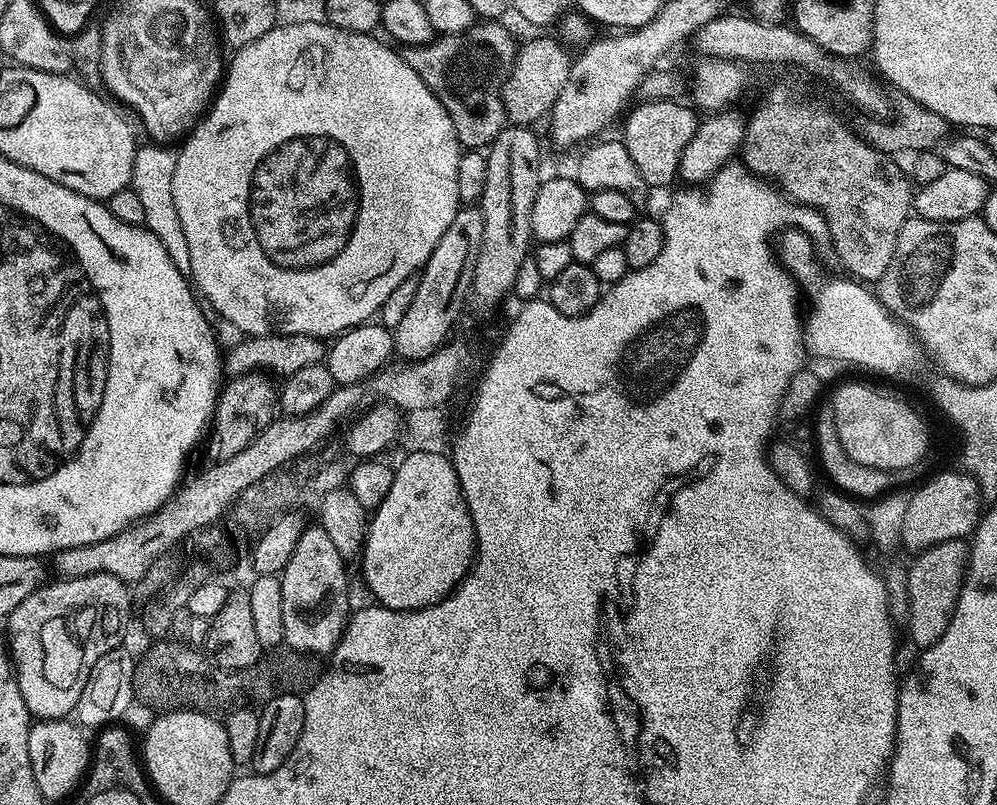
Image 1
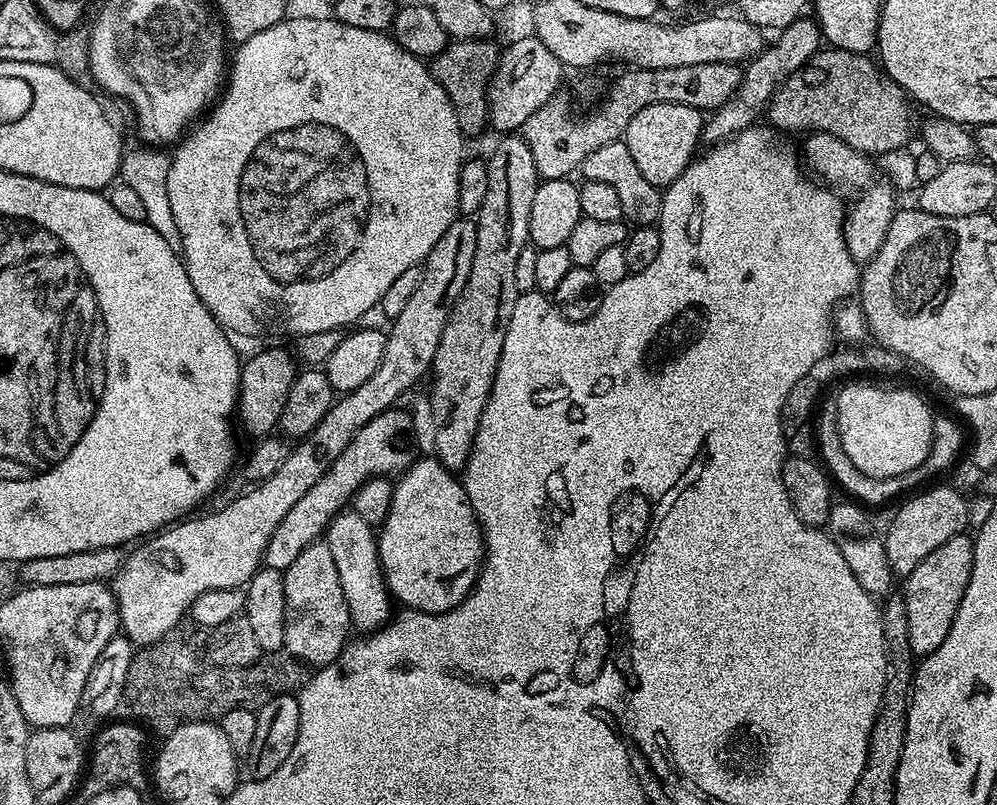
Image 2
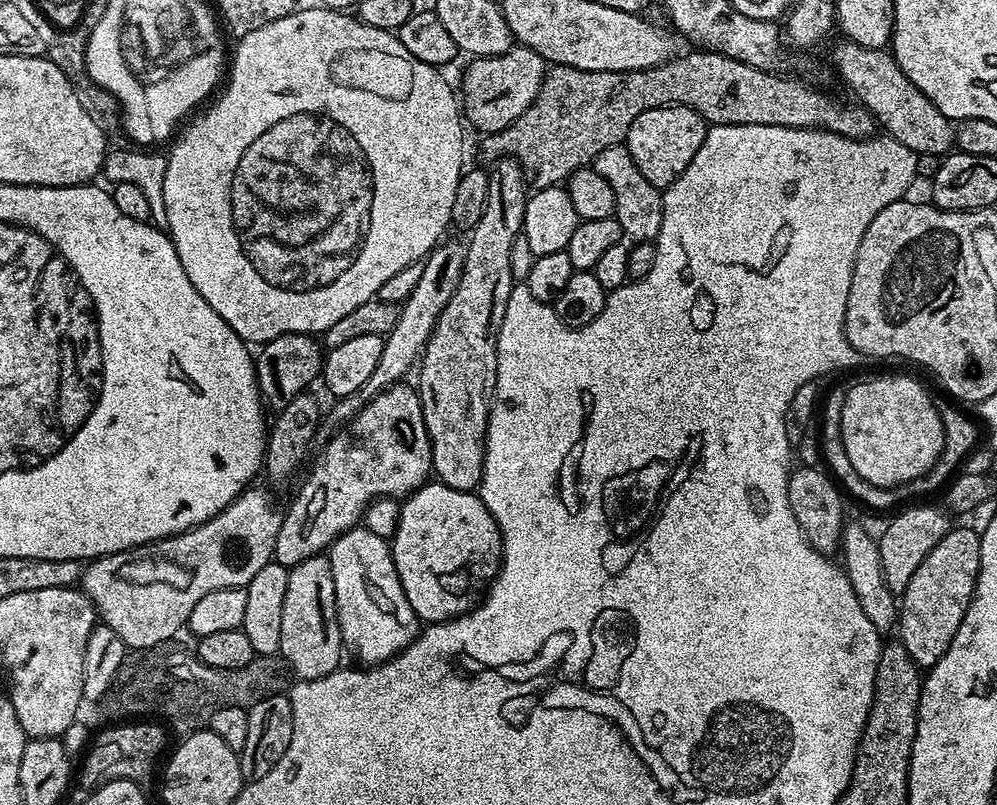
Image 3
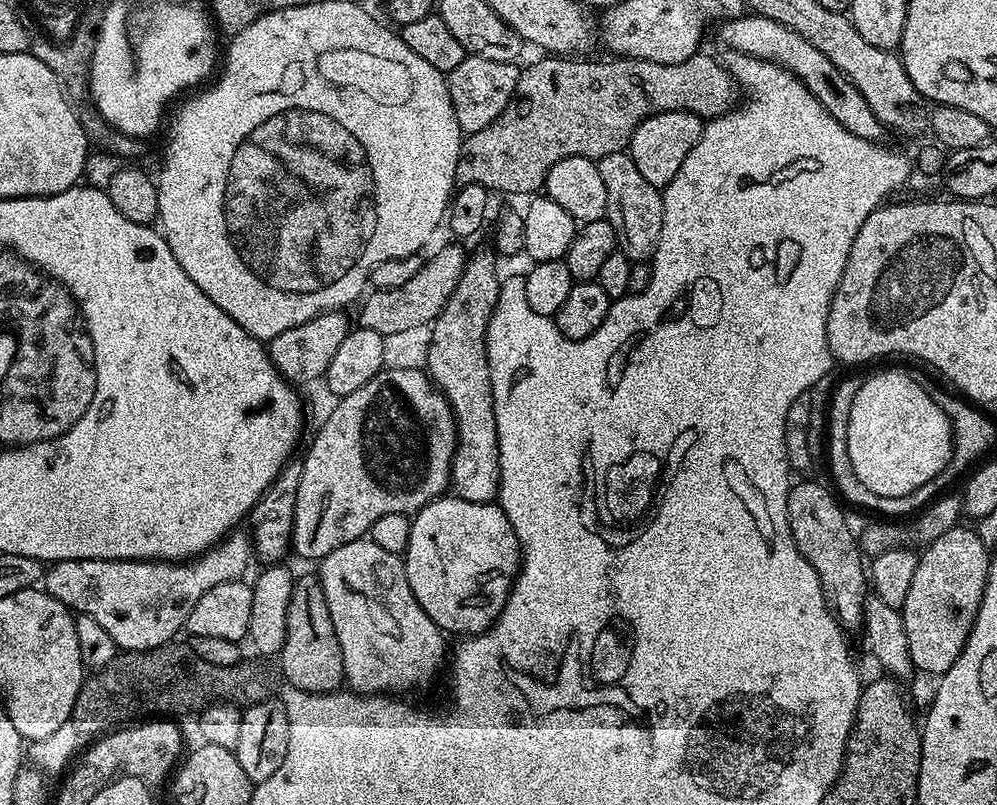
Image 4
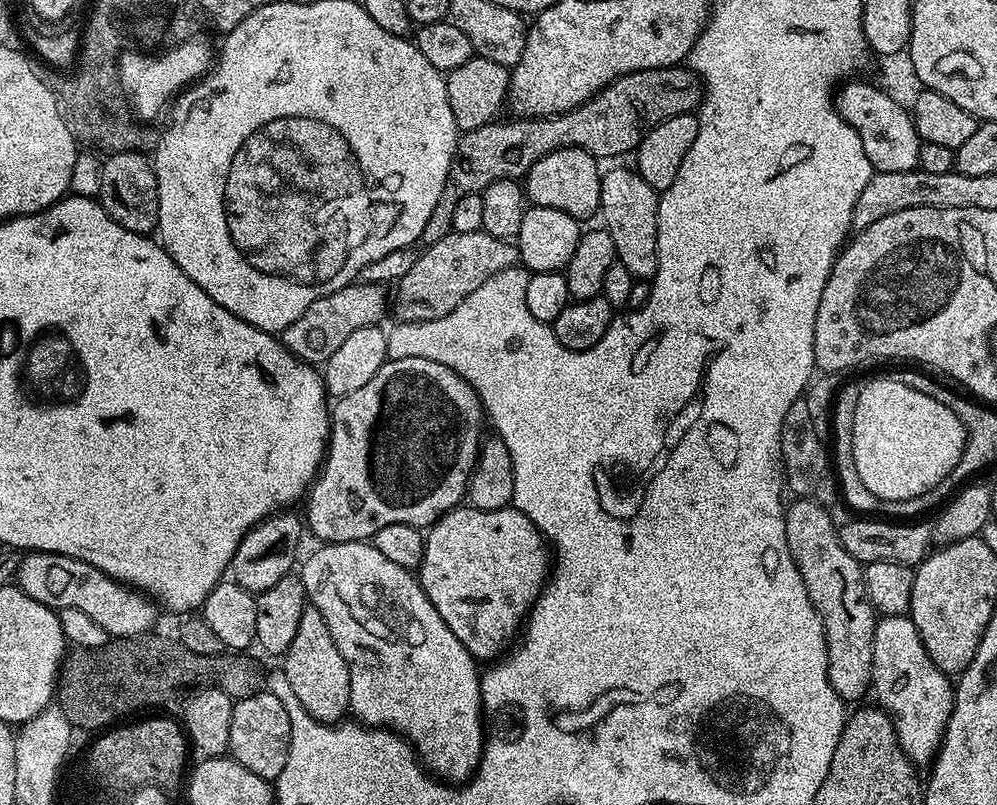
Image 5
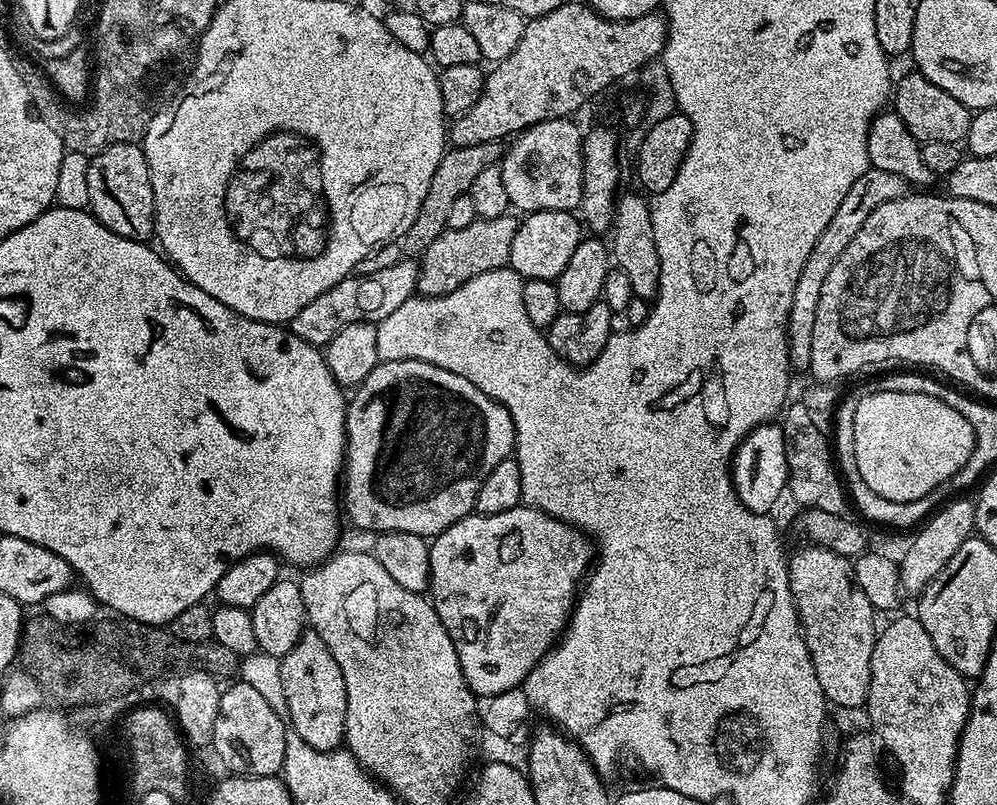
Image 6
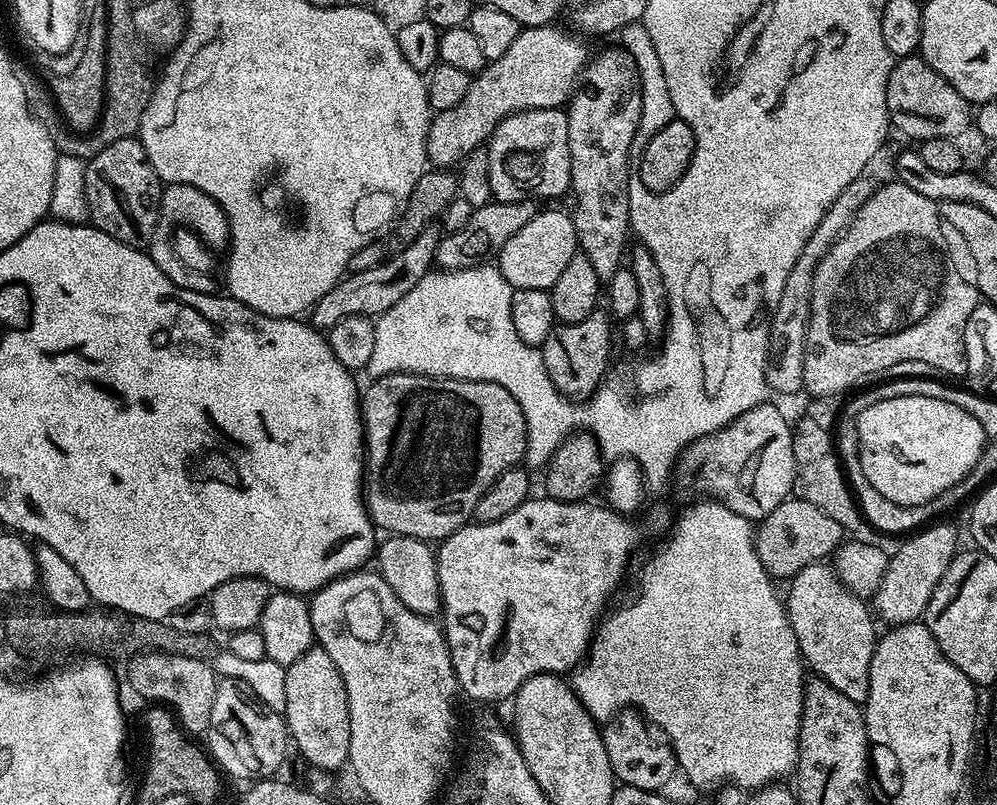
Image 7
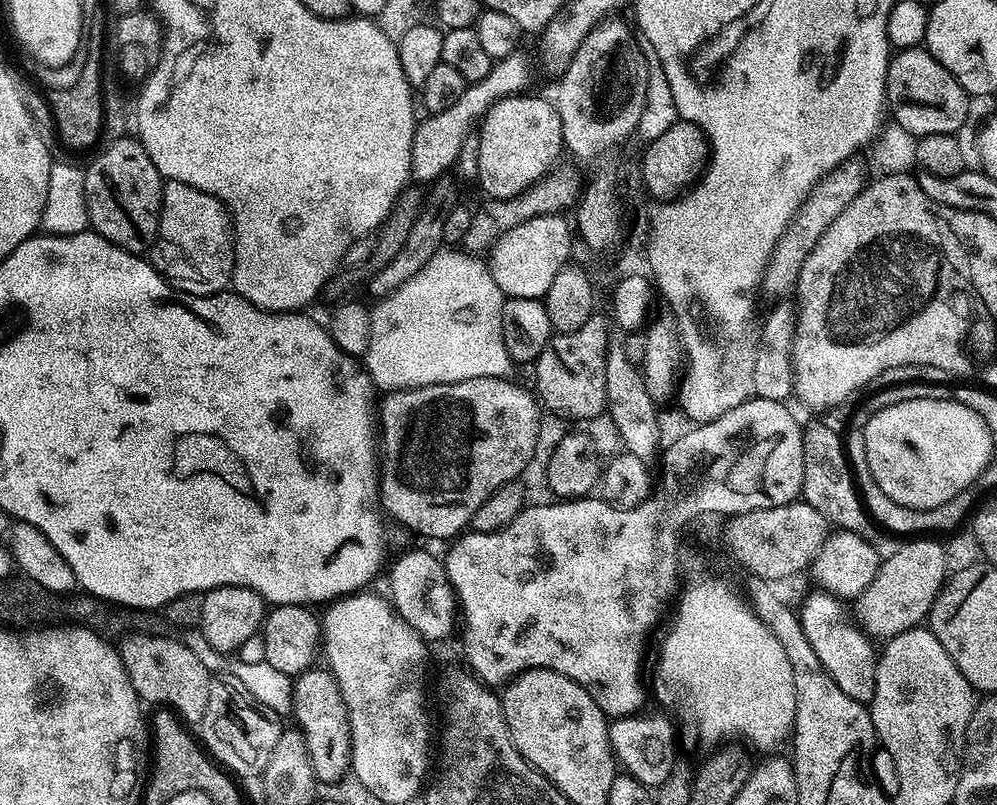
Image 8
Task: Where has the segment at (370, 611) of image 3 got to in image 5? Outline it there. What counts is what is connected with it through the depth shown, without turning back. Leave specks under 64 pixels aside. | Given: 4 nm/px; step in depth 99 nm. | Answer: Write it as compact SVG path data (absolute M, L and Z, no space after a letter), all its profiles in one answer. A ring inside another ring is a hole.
M342 542L341 544L319 545L317 552L312 552L308 557L303 557L298 568L298 575L304 583L304 594L307 603L326 618L326 626L330 626L330 635L334 638L334 646L338 646L338 654L346 662L346 670L350 670L350 702L348 703L351 715L359 723L374 728L386 728L389 732L396 732L412 745L419 761L431 775L453 785L459 786L475 775L476 768L480 765L480 755L484 752L486 735L484 736L484 716L486 709L480 701L480 673L477 660L469 654L466 646L454 638L454 630L442 622L442 614L434 610L430 598L424 592L419 579L409 569L390 562L370 542Z

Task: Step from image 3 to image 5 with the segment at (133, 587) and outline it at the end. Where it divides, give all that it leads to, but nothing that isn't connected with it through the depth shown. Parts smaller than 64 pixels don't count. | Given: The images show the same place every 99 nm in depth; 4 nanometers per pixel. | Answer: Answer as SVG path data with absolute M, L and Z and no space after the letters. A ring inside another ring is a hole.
M29 551L21 559L14 580L22 591L30 594L30 598L34 598L34 602L42 602L47 608L57 610L69 608L78 610L82 614L90 614L90 618L94 618L94 622L98 622L98 626L102 626L102 630L106 630L109 637L142 636L155 629L152 627L156 624L157 605L143 592L138 592L129 585L119 584L114 578L110 578L102 570L98 570L98 566L90 566L90 562L82 562L78 558L70 558L53 552Z

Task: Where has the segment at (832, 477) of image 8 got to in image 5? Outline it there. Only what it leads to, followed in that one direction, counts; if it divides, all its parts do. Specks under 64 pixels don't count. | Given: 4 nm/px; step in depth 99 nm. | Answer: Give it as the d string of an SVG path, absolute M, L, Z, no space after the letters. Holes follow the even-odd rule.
M802 398L796 400L794 406L790 406L785 420L782 421L780 459L784 466L787 487L793 488L797 497L813 500L825 506L832 506L832 503L838 500L838 481L829 445L818 438L817 431L814 430L814 421L809 415L809 407Z

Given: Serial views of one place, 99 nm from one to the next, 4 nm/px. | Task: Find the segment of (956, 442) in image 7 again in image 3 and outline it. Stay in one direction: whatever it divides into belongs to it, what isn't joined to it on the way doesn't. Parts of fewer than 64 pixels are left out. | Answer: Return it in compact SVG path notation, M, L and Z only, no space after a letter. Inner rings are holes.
M876 376L873 380L860 380L851 389L850 387L844 393L844 405L842 406L842 414L840 415L840 437L842 438L842 446L846 450L846 458L850 458L850 466L854 466L854 470L866 482L870 482L876 488L887 488L896 490L896 487L907 486L911 480L916 480L920 476L924 476L936 464L936 459L940 456L941 450L944 449L944 431L942 430L942 422L940 421L940 409L937 401L932 401L928 397L928 392L916 380L911 380L908 376Z

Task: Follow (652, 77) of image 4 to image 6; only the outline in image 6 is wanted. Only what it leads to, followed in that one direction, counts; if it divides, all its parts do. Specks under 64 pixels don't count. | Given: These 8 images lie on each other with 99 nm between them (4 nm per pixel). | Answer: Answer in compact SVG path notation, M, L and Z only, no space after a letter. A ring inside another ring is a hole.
M496 144L449 147L444 153L442 162L438 162L438 170L434 170L434 178L430 178L430 190L426 190L426 198L422 198L422 206L418 210L418 218L414 218L414 226L410 226L410 230L406 230L402 238L403 251L416 258L423 256L430 242L434 242L434 238L438 238L446 231L448 226L446 217L452 203L457 198L469 195L474 178L477 178L486 167L495 165L501 155L501 149Z

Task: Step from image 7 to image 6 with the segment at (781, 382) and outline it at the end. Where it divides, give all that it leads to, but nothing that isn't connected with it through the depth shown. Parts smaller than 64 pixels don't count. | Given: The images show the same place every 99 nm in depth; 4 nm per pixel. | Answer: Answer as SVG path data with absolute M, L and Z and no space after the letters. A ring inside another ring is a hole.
M869 166L846 190L846 198L842 198L842 206L834 210L834 218L830 218L830 224L826 230L822 230L822 236L818 242L814 242L814 248L810 250L810 256L806 258L806 266L802 266L802 274L798 274L798 282L794 282L794 294L790 298L790 310L788 311L788 366L793 373L807 373L810 369L810 346L814 342L814 314L818 314L818 294L822 294L822 282L826 282L826 274L830 274L830 266L838 262L842 250L850 246L854 234L862 230L862 222L882 206L882 202L890 202L894 198L902 198L909 195L910 186L898 174L890 174L890 170L878 170Z

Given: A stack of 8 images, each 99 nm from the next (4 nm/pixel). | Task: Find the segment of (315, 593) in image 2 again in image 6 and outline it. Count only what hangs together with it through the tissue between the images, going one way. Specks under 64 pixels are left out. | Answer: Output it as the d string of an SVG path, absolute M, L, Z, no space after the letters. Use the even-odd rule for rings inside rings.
M306 630L290 654L279 657L282 690L286 694L287 723L291 731L319 752L335 752L344 744L346 730L346 678L320 635Z

